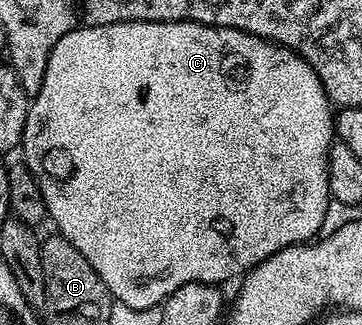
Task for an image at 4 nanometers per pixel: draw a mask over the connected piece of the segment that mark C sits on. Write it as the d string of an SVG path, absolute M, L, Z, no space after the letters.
M187 19L180 21L124 21L116 25L100 25L99 27L78 25L75 26L73 31L69 31L64 37L60 37L60 41L56 41L56 45L50 51L48 69L44 73L40 93L33 96L30 104L26 133L20 151L21 154L26 154L24 156L25 165L32 173L32 177L36 177L36 181L40 185L40 193L44 193L46 213L49 222L52 221L58 226L57 234L71 242L88 259L88 264L92 265L96 273L100 275L100 279L104 281L104 285L108 287L111 296L117 302L128 305L132 309L148 309L165 303L170 294L176 289L180 289L180 285L188 285L189 283L226 285L229 279L235 278L234 280L237 280L256 265L260 265L260 261L272 257L280 249L313 240L321 232L322 222L328 213L328 205L332 201L328 189L328 157L330 156L330 148L336 139L334 130L336 115L333 110L331 112L330 110L332 110L332 104L330 98L326 96L324 85L320 81L320 77L316 77L312 65L308 65L306 59L301 59L299 55L286 47L269 43L267 39L261 39L247 31L232 29L231 27L213 27L207 23L193 23Z

